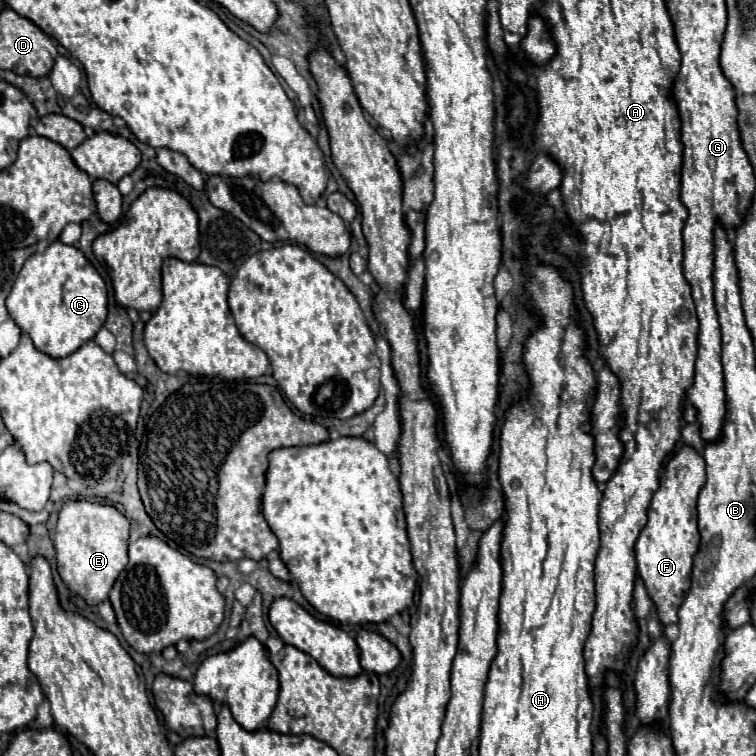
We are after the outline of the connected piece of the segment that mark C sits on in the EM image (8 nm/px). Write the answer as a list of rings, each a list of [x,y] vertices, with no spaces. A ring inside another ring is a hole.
[[[59,239],[45,253],[31,255],[7,297],[7,311],[41,353],[61,359],[91,341],[107,317],[107,287],[85,255]]]

